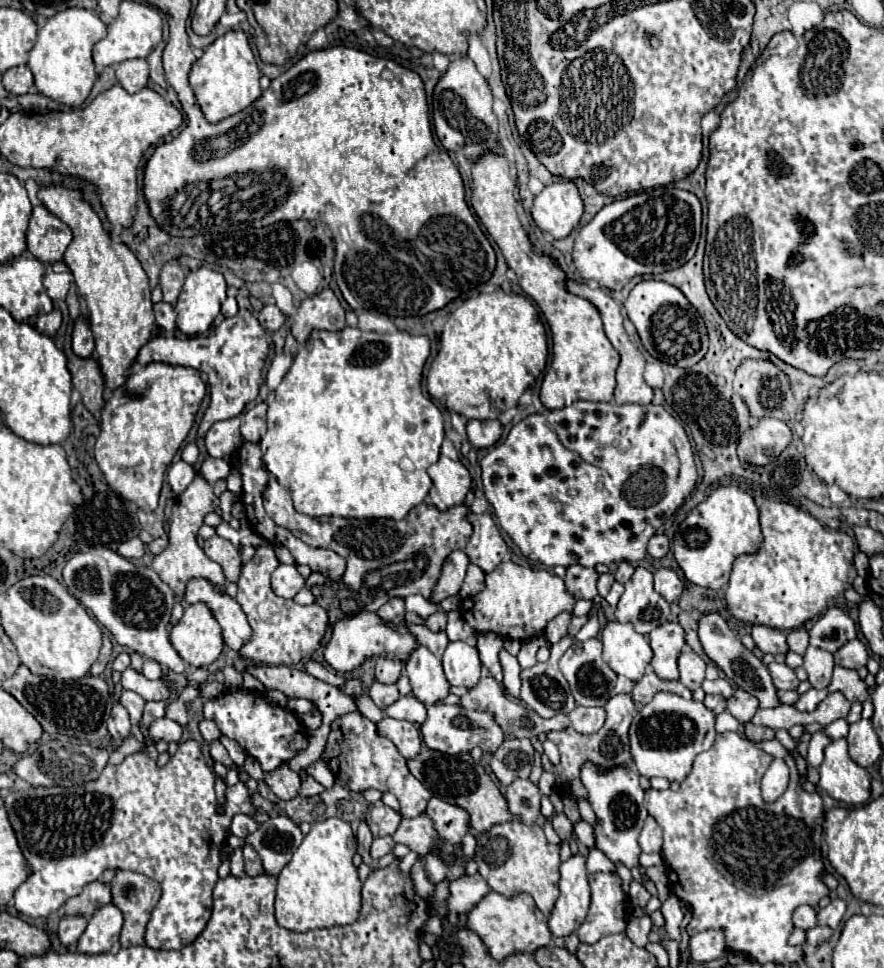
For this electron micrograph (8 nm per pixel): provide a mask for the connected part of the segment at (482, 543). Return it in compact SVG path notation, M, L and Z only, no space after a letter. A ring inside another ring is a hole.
M470 512L468 522L472 524L472 536L462 552L470 558L472 564L480 566L484 572L492 572L508 554L508 546L488 512Z

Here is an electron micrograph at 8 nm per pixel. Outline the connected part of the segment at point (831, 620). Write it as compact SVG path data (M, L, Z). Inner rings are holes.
M828 608L810 628L810 646L836 652L840 646L856 638L854 620L840 608Z

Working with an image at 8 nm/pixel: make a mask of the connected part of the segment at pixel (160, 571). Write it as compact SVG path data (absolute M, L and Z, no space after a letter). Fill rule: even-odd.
M196 476L194 482L176 498L172 518L170 518L170 532L168 532L170 542L168 542L166 550L160 552L158 556L154 556L154 560L152 560L152 570L162 578L162 582L166 582L172 588L174 600L178 604L184 602L186 582L190 582L190 578L206 578L208 582L214 582L214 588L218 592L226 592L226 588L224 588L226 578L222 574L222 568L214 560L210 560L196 542L198 528L204 524L204 516L212 510L214 510L212 486L202 476Z

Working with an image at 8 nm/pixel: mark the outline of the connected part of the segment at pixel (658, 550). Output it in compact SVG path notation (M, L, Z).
M656 534L648 542L648 554L652 558L662 558L668 552L668 538L664 534Z

